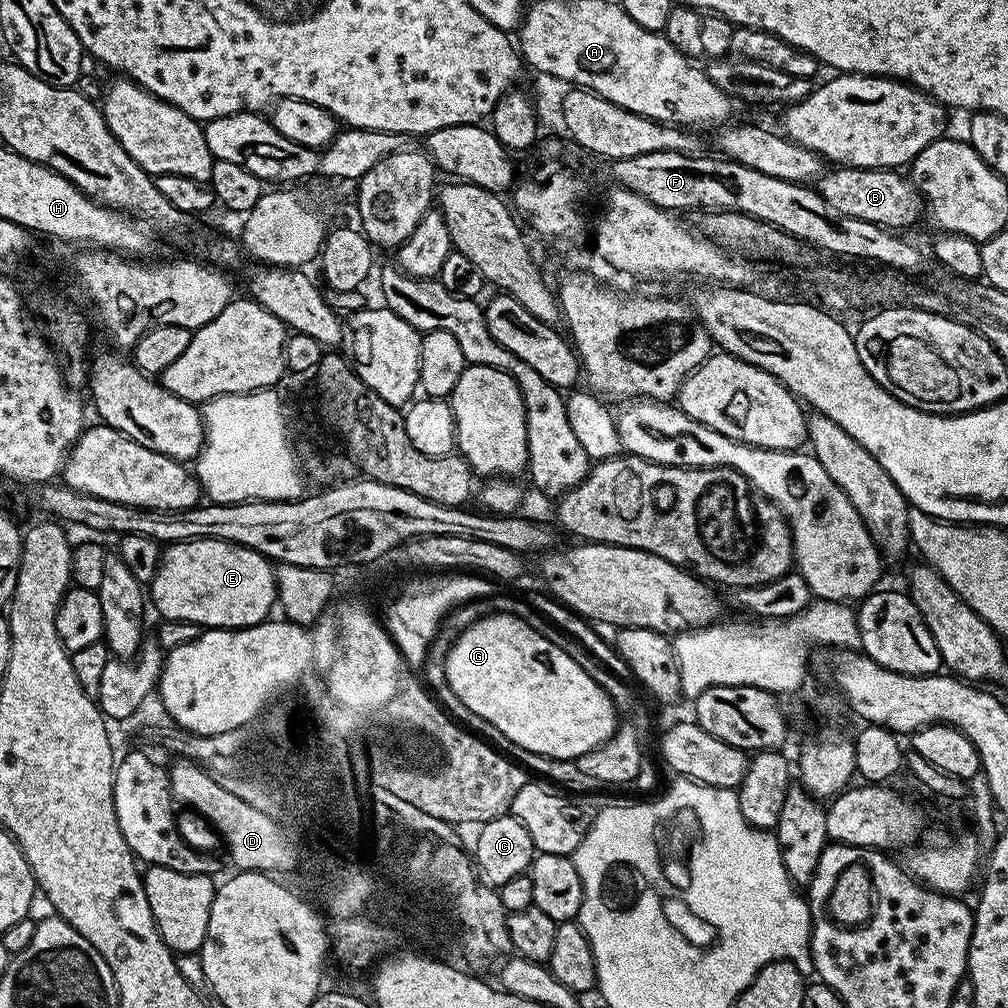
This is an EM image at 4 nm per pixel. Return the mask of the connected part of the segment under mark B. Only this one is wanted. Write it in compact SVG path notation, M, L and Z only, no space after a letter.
M833 167L815 181L814 187L821 198L842 216L858 218L862 222L874 222L889 230L904 230L926 212L923 196L907 175L891 168Z

